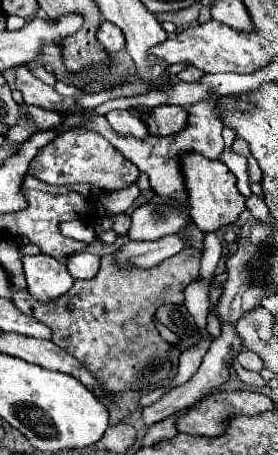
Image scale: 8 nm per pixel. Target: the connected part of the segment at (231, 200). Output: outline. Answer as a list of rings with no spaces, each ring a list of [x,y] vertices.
[[[188,151],[180,155],[180,171],[184,177],[184,187],[188,189],[188,203],[190,203],[190,215],[196,227],[204,233],[216,231],[228,223],[234,223],[238,215],[246,209],[244,197],[236,189],[236,179],[228,167],[218,159],[208,159],[196,151]]]

